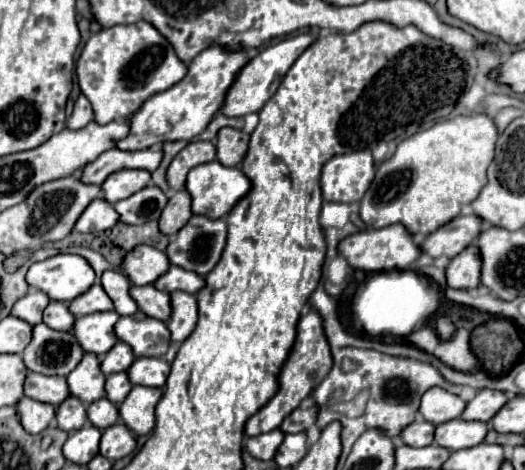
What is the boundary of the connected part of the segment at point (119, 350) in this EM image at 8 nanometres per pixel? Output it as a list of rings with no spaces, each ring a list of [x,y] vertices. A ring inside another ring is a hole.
[[[118,341],[104,357],[102,357],[102,363],[100,363],[100,369],[104,375],[110,375],[110,373],[118,373],[118,371],[126,371],[134,361],[134,355],[132,355],[132,349],[128,349],[126,343]]]

